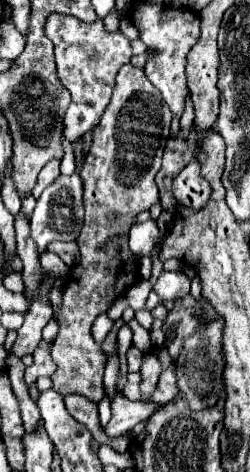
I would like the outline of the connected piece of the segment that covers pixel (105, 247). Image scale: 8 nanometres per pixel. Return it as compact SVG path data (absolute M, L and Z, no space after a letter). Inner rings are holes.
M124 65L116 75L116 87L112 93L112 99L100 119L100 123L94 129L94 143L90 153L86 155L86 161L82 165L80 177L84 181L84 207L86 207L86 221L82 227L82 233L78 237L80 247L80 261L76 267L72 267L64 279L64 291L62 291L62 307L56 313L58 321L58 335L52 343L52 359L58 365L56 373L52 375L54 389L62 395L78 393L88 397L90 401L98 403L102 399L102 375L106 365L106 353L102 351L101 345L92 339L90 327L92 321L108 311L114 301L126 291L126 287L132 281L142 279L136 265L136 255L128 249L128 231L134 225L134 219L138 213L148 211L152 205L158 203L158 187L154 183L154 175L160 169L162 153L166 147L166 141L170 137L170 121L172 113L168 111L168 105L164 99L160 99L160 93L152 83L146 79L144 71L134 65ZM118 237L120 241L114 243L112 239Z

